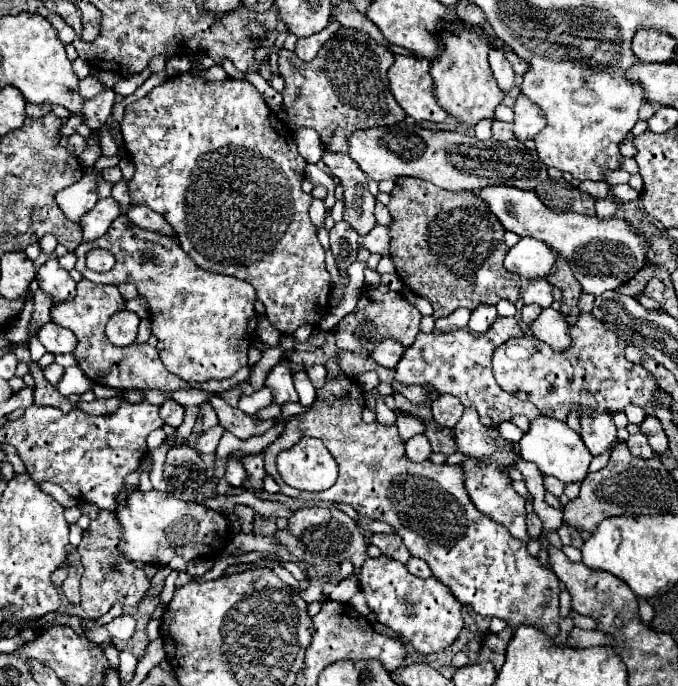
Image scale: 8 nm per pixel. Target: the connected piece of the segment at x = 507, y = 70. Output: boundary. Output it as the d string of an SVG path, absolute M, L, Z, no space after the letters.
M490 50L490 66L492 66L492 74L498 82L498 88L502 92L508 92L514 86L514 72L512 66L508 64L508 60L504 58L504 52L498 50Z

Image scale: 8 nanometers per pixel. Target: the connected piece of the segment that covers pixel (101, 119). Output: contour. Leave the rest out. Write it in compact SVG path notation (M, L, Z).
M104 90L100 94L96 94L94 98L84 102L84 124L96 132L104 126L104 122L108 120L108 116L112 114L112 106L114 106L114 90Z

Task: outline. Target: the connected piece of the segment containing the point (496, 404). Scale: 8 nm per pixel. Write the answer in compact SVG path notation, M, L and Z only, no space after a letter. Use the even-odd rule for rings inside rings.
M498 316L486 334L474 334L468 330L452 330L446 334L424 334L418 332L416 342L406 348L404 356L396 364L396 382L402 384L432 384L438 394L454 394L462 404L478 410L484 426L498 426L500 422L512 420L516 414L534 420L540 410L532 402L516 400L504 392L492 376L492 354L494 350L514 336L524 336L516 318Z

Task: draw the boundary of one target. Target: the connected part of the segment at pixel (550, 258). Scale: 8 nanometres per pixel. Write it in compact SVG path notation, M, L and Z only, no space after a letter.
M522 238L512 246L504 258L504 268L526 276L526 278L546 278L554 270L556 254L552 254L540 240Z

